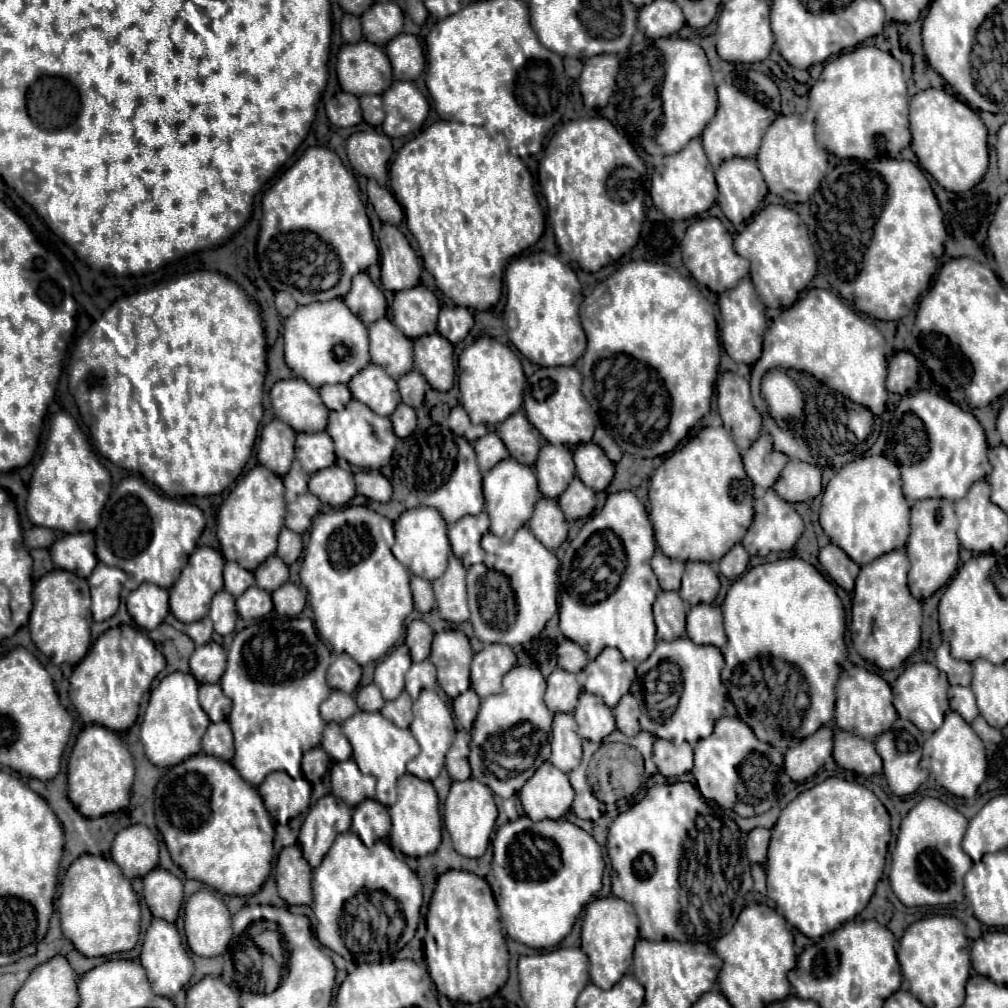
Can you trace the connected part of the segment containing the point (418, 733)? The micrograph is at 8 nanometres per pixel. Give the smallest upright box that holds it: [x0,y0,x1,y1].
[407,689,455,781]

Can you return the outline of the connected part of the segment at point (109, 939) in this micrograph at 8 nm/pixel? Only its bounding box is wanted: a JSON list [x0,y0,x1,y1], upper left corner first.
[57,855,139,957]

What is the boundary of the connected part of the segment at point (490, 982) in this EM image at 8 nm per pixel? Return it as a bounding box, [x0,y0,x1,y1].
[424,871,507,1003]

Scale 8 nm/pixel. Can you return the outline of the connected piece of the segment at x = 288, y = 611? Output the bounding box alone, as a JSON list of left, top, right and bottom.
[273,581,305,617]

